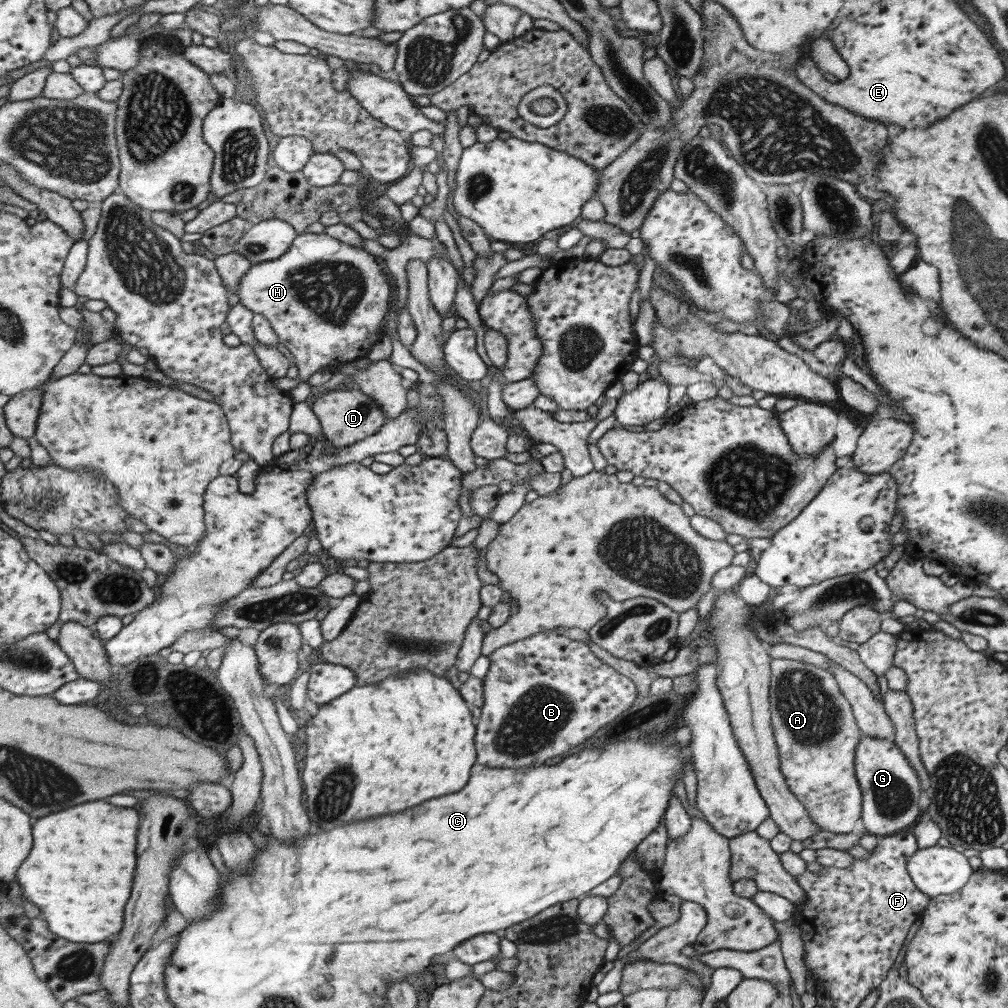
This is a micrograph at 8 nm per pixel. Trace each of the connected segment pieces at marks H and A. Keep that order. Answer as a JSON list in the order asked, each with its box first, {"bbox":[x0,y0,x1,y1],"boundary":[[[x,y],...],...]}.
[{"bbox":[239,234,391,403],"boundary":[[[300,234],[289,253],[275,261],[259,262],[243,276],[239,285],[240,304],[256,314],[263,314],[271,322],[280,342],[293,354],[295,366],[300,371],[301,385],[292,389],[295,403],[306,402],[313,387],[309,378],[323,369],[336,369],[353,360],[367,356],[380,340],[381,322],[389,312],[391,286],[381,271],[375,256],[363,248],[347,246],[329,234]]]},{"bbox":[768,658,861,834],"boundary":[[[785,658],[773,659],[770,662],[768,703],[779,771],[789,793],[801,803],[810,821],[818,828],[835,834],[851,832],[860,818],[861,791],[854,776],[853,761],[861,734],[854,722],[850,704],[840,693],[833,675],[827,669],[812,664]]]}]

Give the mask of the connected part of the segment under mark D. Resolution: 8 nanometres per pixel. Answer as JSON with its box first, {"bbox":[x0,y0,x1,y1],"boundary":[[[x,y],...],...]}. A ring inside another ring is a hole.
{"bbox":[311,388,388,446],"boundary":[[[359,388],[327,392],[311,405],[323,425],[324,436],[336,446],[351,446],[374,436],[388,422],[386,412],[376,403],[376,400]]]}

